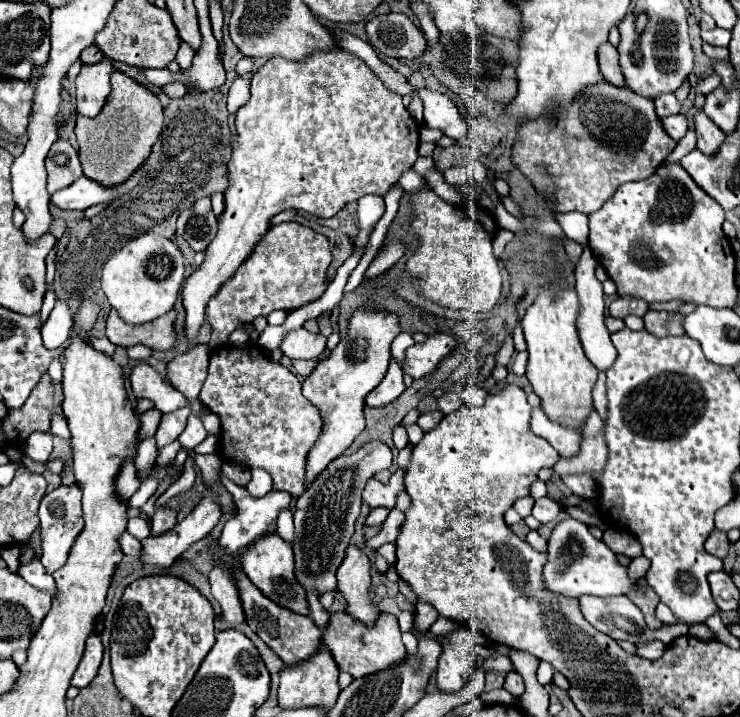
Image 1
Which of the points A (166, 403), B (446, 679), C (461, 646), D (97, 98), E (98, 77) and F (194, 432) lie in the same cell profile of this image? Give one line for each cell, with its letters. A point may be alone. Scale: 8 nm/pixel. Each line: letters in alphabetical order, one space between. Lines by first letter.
A
B C
D E
F

